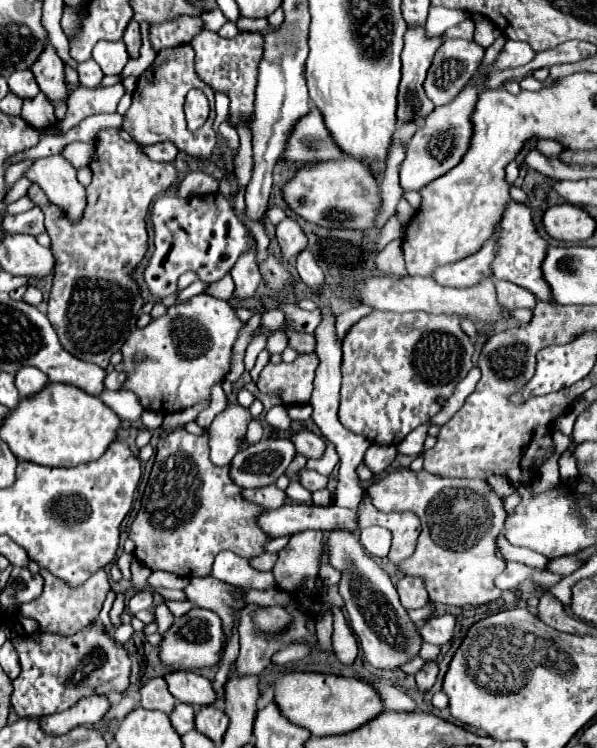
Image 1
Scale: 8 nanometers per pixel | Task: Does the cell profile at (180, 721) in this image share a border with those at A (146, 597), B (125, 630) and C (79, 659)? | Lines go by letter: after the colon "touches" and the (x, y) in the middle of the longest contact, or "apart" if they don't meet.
A: apart
B: apart
C: apart

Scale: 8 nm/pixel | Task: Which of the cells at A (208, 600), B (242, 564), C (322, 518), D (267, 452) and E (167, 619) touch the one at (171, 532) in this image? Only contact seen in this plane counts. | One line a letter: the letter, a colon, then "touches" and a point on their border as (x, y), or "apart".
A: touches (199, 576)
B: touches (229, 551)
C: touches (262, 527)
D: touches (234, 480)
E: apart

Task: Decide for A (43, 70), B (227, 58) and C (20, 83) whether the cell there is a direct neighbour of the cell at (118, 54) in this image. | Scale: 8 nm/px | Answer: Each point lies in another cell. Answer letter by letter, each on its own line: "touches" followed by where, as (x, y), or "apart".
A: apart
B: apart
C: apart

